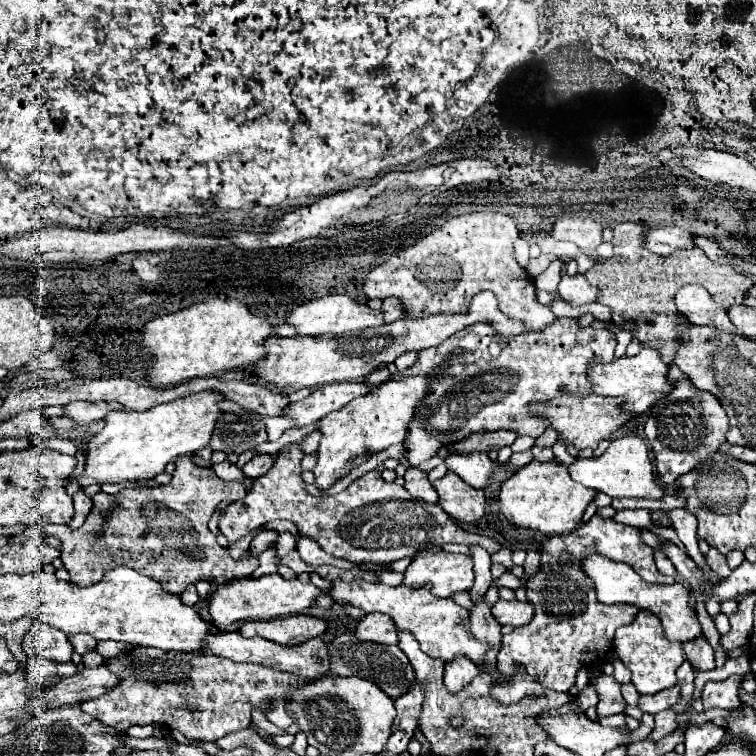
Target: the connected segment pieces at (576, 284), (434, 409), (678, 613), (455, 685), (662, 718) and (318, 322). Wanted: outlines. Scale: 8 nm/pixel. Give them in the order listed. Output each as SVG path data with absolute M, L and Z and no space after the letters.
M562 274L560 280L560 296L570 304L570 306L586 306L586 304L594 304L596 296L598 296L598 288L590 286L584 274Z
M558 318L542 332L524 332L510 338L496 334L488 324L472 324L452 334L440 346L420 350L416 364L396 376L428 374L448 354L454 354L454 358L450 360L450 368L432 380L430 394L418 408L416 420L408 430L404 446L410 464L418 466L432 458L438 448L458 442L472 432L504 428L538 438L548 424L532 418L526 406L532 400L550 400L566 392L578 396L590 394L586 382L588 360L612 360L614 348L616 338L608 328L580 326L578 318Z
M592 554L584 560L580 560L578 564L580 564L582 572L594 582L596 596L602 604L632 604L632 606L650 610L652 614L656 614L660 618L668 640L688 642L688 640L696 638L702 632L696 616L688 608L688 588L686 586L682 586L678 582L670 584L670 586L648 584L634 572L632 566L616 564L614 560L608 560L606 556L600 556L600 554Z
M458 656L456 660L452 660L452 662L446 664L444 684L446 684L448 692L460 692L460 690L464 690L464 686L468 686L468 684L474 680L474 676L478 676L478 674L480 674L480 670L478 670L478 666L476 666L472 660L468 660L468 658L464 658L464 656Z
M668 708L668 710L664 710L664 712L658 712L656 714L656 728L652 730L652 734L650 734L650 738L652 740L660 740L660 738L664 738L666 734L670 734L670 732L674 732L676 730L676 718L678 718L678 714L674 712L674 708Z
M328 294L328 296L322 296L318 300L310 300L302 306L296 306L288 316L288 324L294 324L298 328L298 332L304 334L304 336L324 336L324 334L340 336L344 332L382 326L384 314L382 314L382 310L372 310L366 304L354 302L346 294Z

